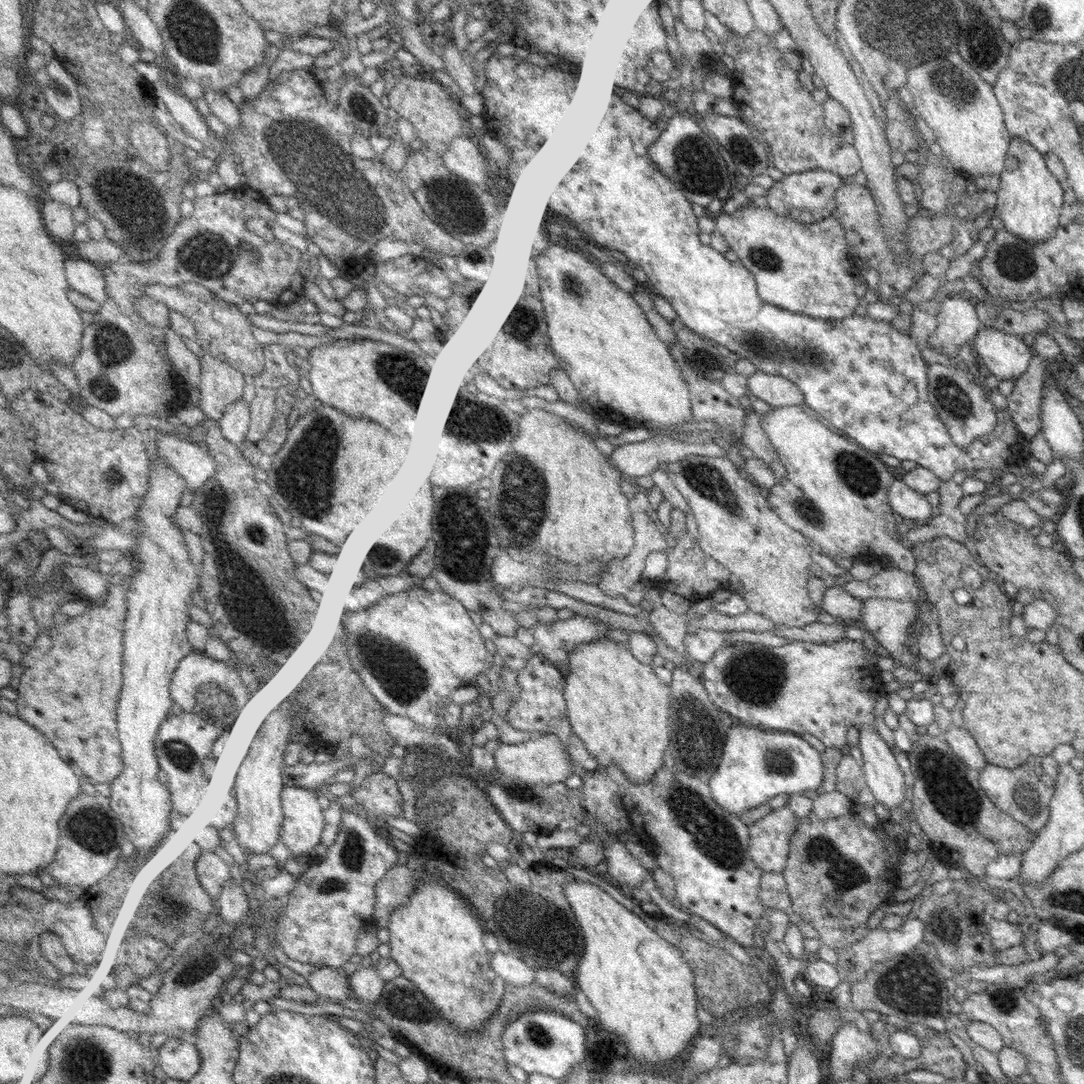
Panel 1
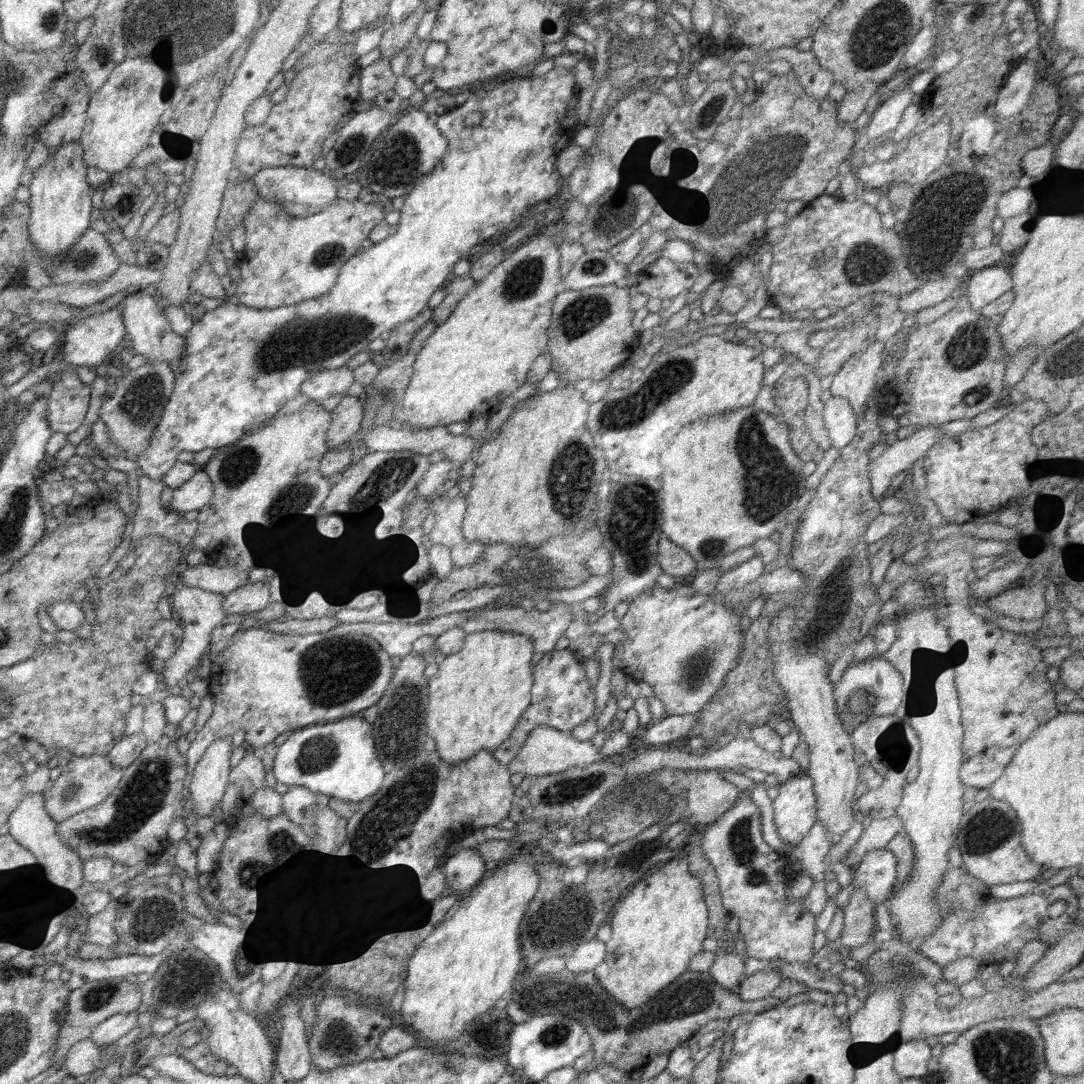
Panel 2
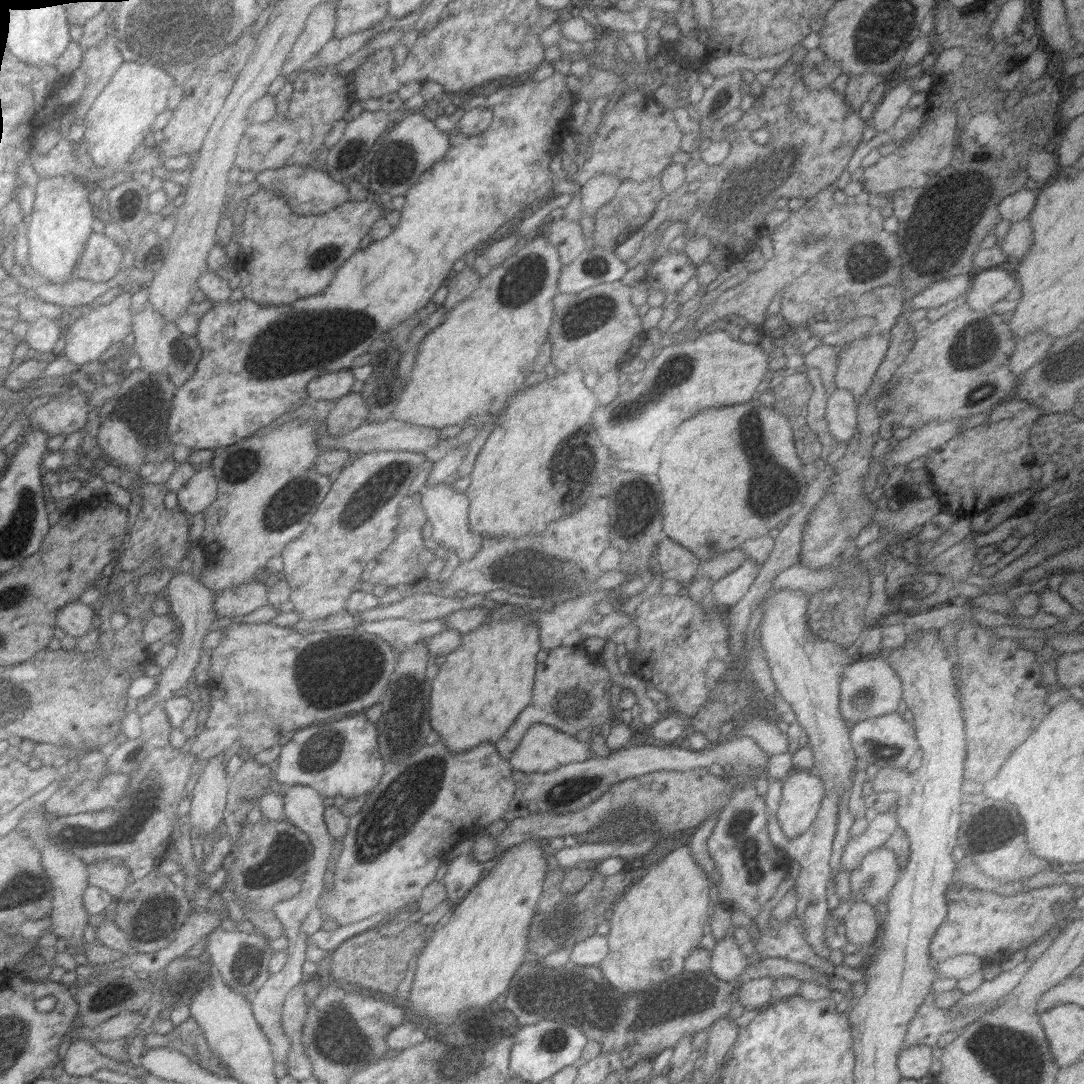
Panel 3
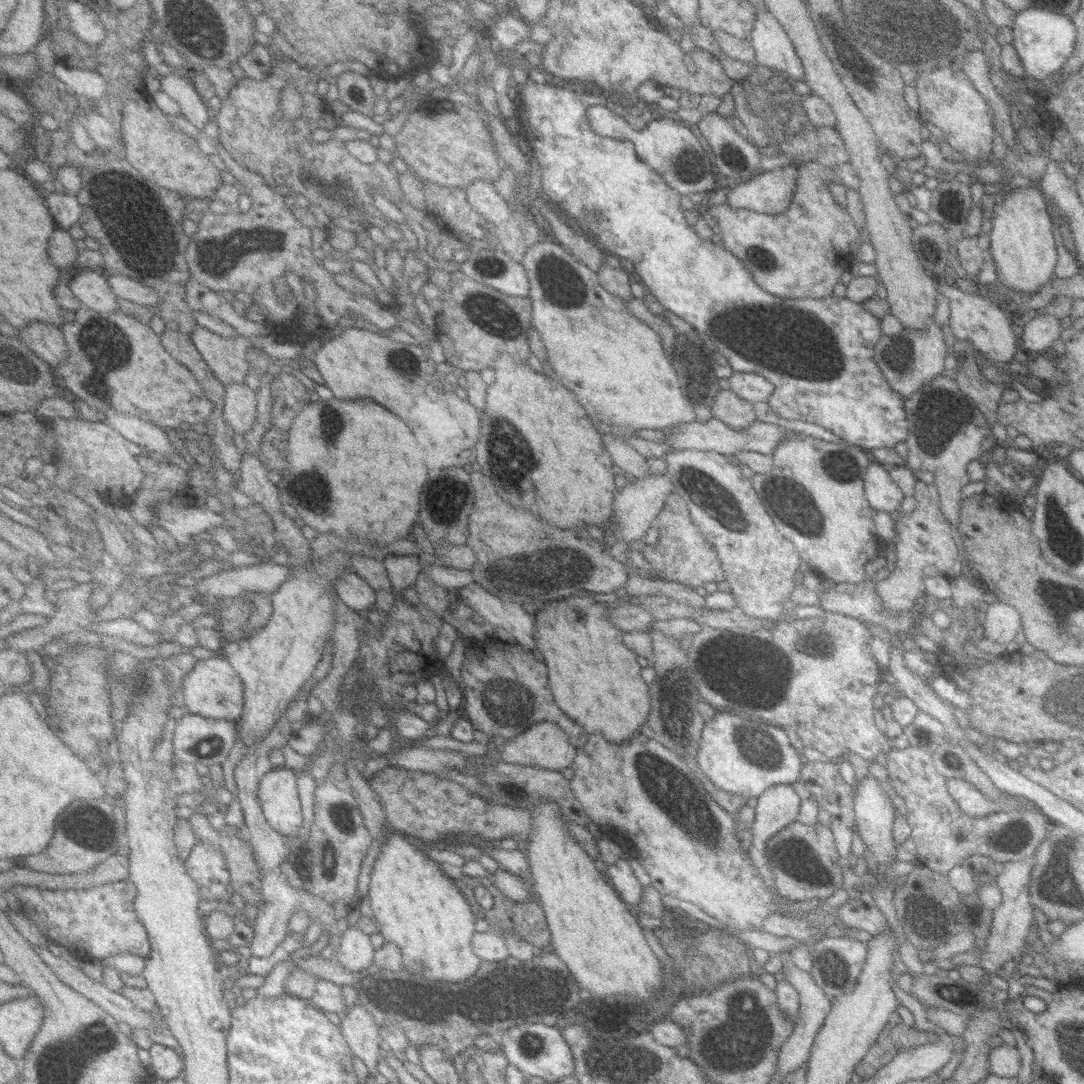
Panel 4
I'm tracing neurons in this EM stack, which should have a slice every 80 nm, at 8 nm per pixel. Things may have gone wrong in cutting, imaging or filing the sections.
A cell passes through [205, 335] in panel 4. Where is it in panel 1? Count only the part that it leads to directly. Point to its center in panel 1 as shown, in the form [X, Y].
[222, 385]

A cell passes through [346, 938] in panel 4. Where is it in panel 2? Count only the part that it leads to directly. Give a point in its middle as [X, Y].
[727, 970]

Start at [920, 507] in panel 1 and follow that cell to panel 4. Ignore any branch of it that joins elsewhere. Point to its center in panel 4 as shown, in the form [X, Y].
[880, 493]

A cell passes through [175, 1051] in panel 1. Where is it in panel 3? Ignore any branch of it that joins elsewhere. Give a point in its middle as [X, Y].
[913, 1063]

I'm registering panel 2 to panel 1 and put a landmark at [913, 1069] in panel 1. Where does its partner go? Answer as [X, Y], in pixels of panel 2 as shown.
[182, 1063]

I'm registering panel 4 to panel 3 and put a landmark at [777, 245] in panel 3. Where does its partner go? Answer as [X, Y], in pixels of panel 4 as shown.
[306, 245]

